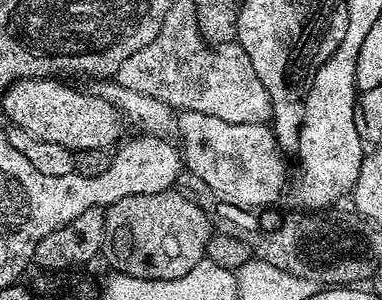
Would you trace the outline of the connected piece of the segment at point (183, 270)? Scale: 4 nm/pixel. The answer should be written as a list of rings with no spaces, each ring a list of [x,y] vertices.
[[[169,190],[166,192],[159,192],[158,194],[134,194],[122,198],[118,202],[109,204],[104,214],[104,246],[102,249],[103,255],[108,255],[108,260],[113,264],[117,273],[125,276],[133,276],[134,278],[146,278],[147,280],[169,280],[170,278],[182,278],[182,274],[188,274],[190,270],[194,270],[194,266],[198,266],[198,262],[205,259],[208,251],[208,243],[214,234],[214,224],[208,216],[191,200],[188,196],[183,196],[177,190]]]

